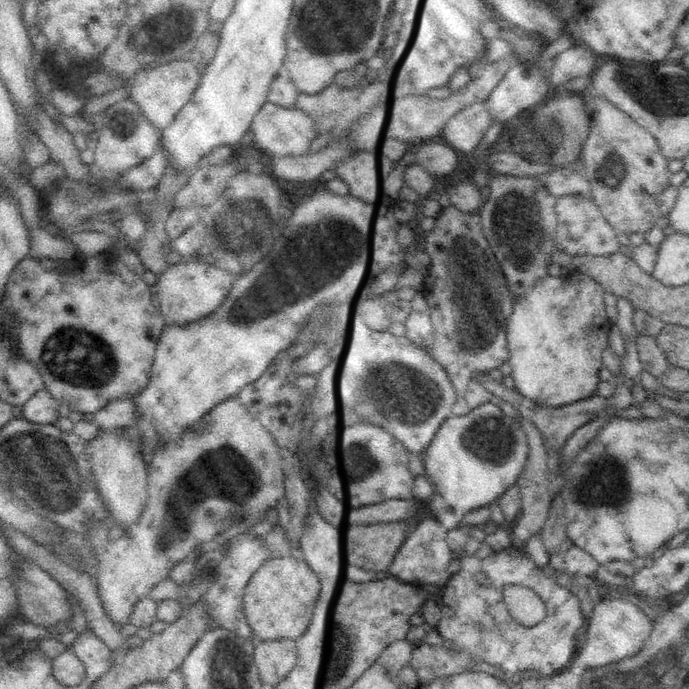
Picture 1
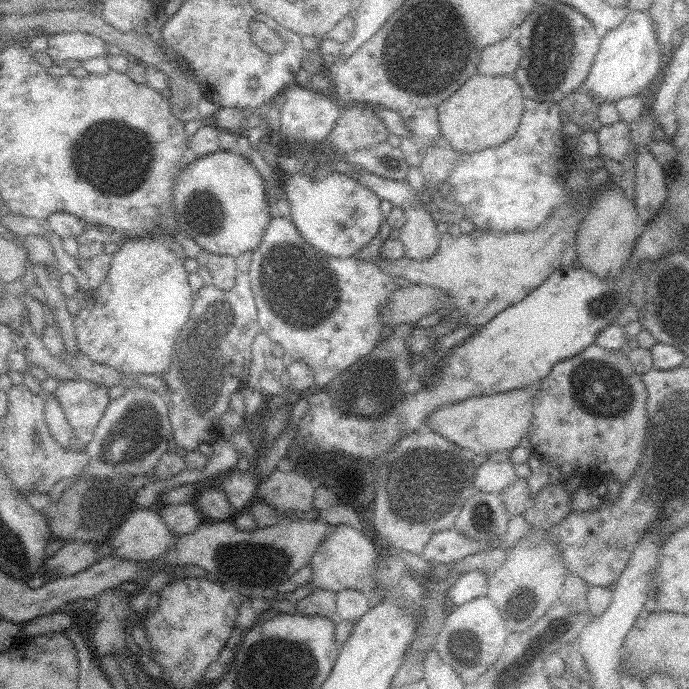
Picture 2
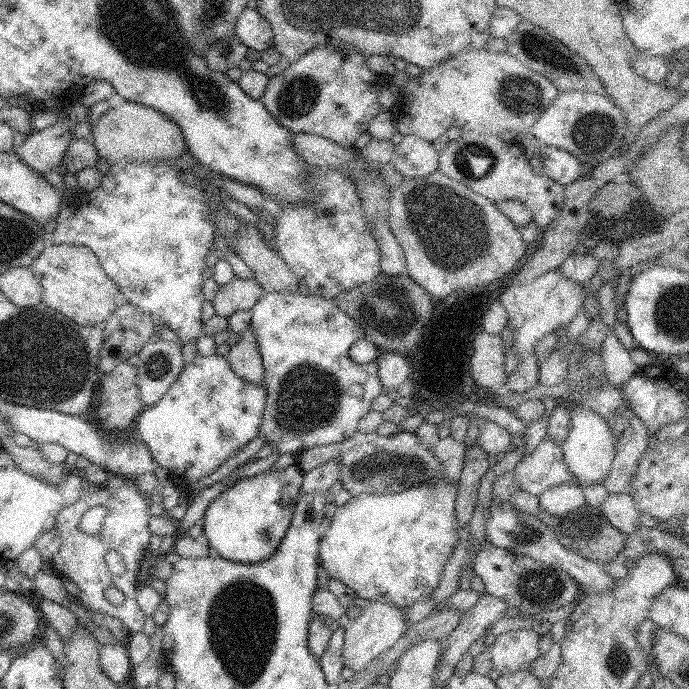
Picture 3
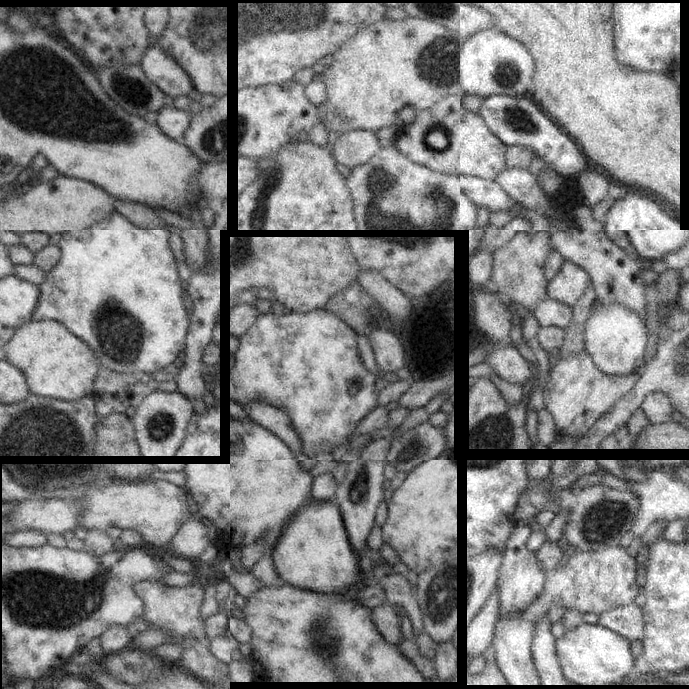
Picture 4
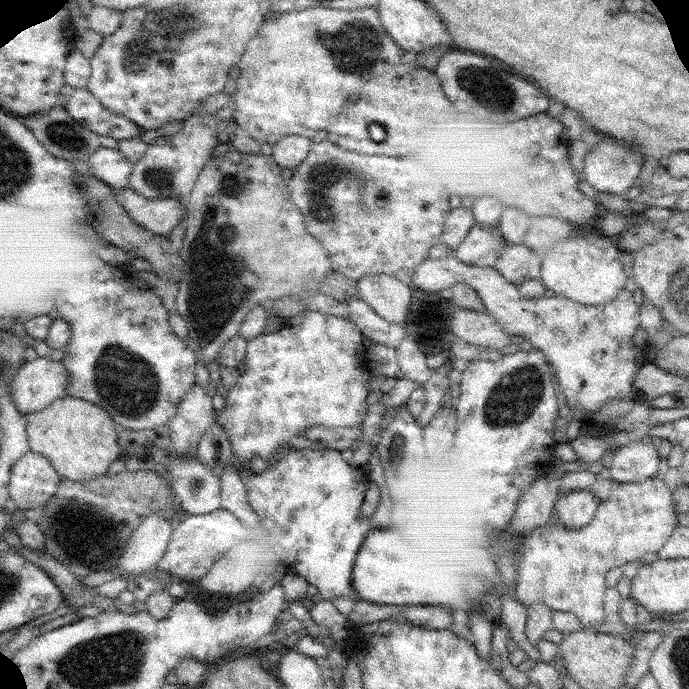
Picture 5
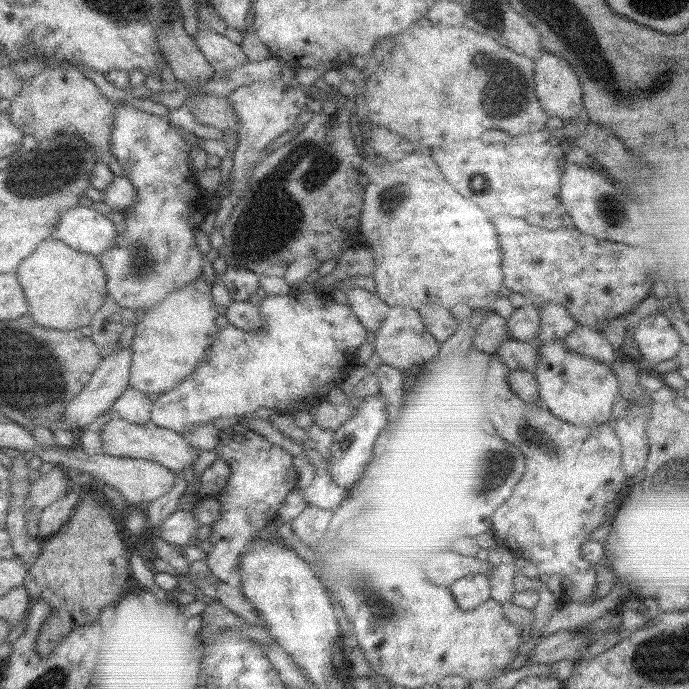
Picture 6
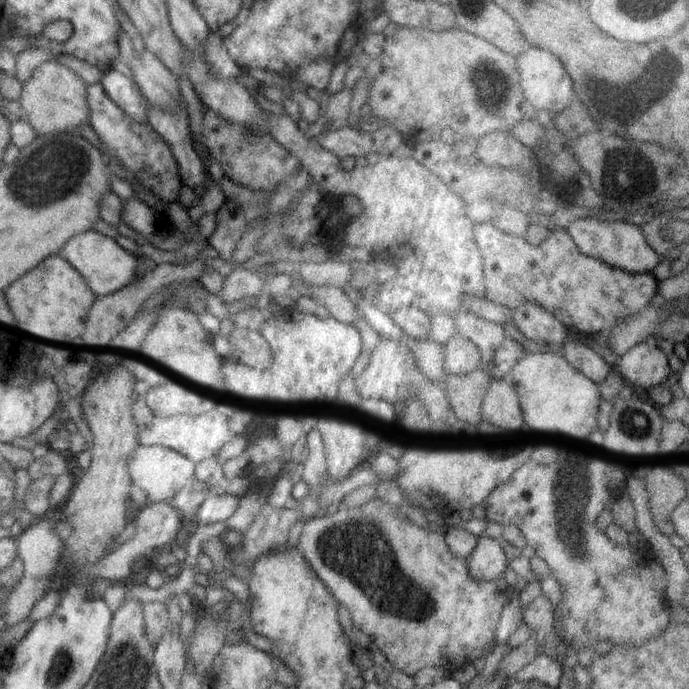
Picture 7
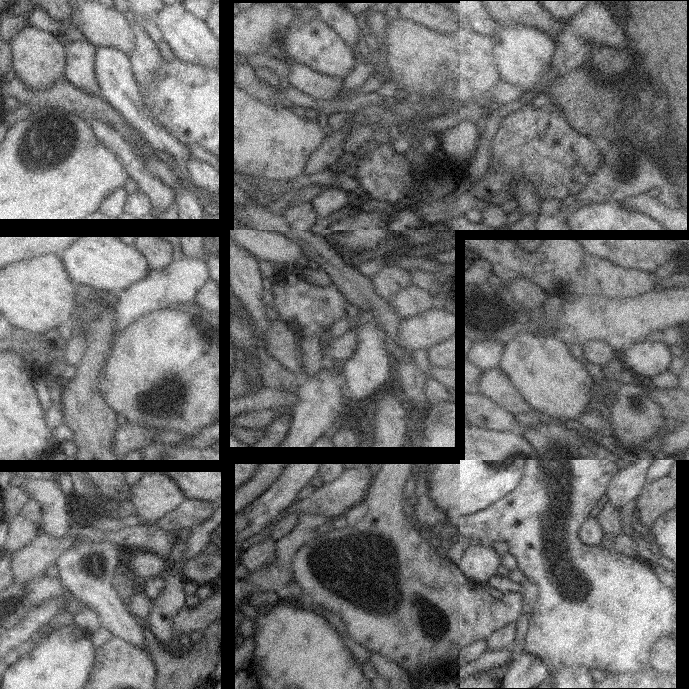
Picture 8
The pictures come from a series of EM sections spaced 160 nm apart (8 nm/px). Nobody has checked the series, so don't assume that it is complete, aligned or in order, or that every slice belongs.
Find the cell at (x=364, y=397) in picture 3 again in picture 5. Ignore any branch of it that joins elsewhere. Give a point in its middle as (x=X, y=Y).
(x=312, y=371)

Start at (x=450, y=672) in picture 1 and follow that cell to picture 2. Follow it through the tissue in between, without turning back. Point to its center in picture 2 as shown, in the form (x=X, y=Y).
(x=316, y=16)

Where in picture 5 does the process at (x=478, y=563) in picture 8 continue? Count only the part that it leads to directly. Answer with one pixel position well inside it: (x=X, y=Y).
(x=574, y=512)

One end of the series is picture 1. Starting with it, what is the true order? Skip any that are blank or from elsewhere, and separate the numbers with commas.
1, 2, 3, 4, 5, 6, 7, 8

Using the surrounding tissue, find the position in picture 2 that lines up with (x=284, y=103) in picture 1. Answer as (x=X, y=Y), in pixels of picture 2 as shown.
(x=357, y=598)

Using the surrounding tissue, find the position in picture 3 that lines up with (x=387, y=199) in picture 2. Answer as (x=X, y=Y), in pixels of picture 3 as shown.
(x=193, y=349)

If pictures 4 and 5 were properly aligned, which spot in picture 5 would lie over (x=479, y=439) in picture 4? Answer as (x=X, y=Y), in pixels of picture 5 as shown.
(x=492, y=415)

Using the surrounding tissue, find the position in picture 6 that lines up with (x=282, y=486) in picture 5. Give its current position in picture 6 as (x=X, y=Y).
(x=218, y=433)

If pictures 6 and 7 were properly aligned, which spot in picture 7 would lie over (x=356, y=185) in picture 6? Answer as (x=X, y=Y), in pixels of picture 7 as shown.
(x=354, y=196)

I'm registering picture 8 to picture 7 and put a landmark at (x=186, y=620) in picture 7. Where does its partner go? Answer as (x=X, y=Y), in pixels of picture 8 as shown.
(x=174, y=648)

